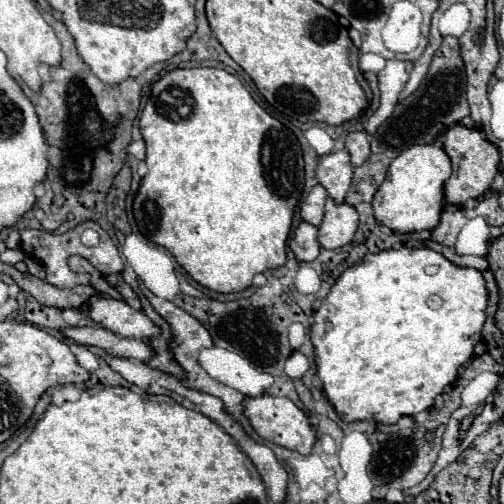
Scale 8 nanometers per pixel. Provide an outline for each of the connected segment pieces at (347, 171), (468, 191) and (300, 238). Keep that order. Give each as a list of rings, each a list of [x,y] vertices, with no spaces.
[[[346,151],[324,155],[316,169],[318,183],[326,189],[328,197],[334,199],[334,203],[344,203],[346,191],[352,181],[352,165],[350,155]]]
[[[462,125],[450,127],[444,133],[444,151],[452,161],[452,175],[444,183],[444,199],[450,205],[464,205],[468,199],[478,199],[490,189],[494,175],[498,173],[500,153],[498,149],[484,139],[484,133],[478,129],[466,129]]]
[[[308,223],[298,225],[298,229],[294,231],[294,237],[290,239],[290,249],[298,263],[310,263],[318,257],[320,245],[318,245],[316,237],[318,237],[316,227],[312,227]]]

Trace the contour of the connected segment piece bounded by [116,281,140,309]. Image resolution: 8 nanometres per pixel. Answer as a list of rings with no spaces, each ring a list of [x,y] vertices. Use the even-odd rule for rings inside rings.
[[[118,283],[116,285],[116,289],[118,289],[118,293],[122,295],[122,299],[132,307],[132,309],[140,309],[140,301],[138,301],[138,297],[136,297],[136,293],[126,285],[126,283]]]

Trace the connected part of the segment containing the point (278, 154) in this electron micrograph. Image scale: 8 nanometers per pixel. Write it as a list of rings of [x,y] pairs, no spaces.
[[[212,67],[174,69],[166,75],[162,75],[152,85],[152,95],[150,95],[150,99],[148,99],[144,111],[142,111],[142,117],[140,117],[140,131],[142,131],[144,141],[146,141],[148,175],[142,179],[140,191],[134,199],[134,219],[138,223],[140,233],[146,239],[166,247],[194,281],[198,281],[200,285],[204,285],[212,291],[218,291],[218,293],[242,291],[252,283],[252,277],[256,273],[264,273],[266,269],[276,269],[280,265],[284,265],[284,261],[286,261],[286,239],[290,235],[294,207],[298,205],[298,201],[302,197],[302,187],[304,187],[302,149],[300,149],[294,133],[290,129],[286,129],[280,121],[270,117],[252,99],[252,95],[244,89],[241,81],[238,81],[234,75],[226,73],[224,69],[212,69]]]

